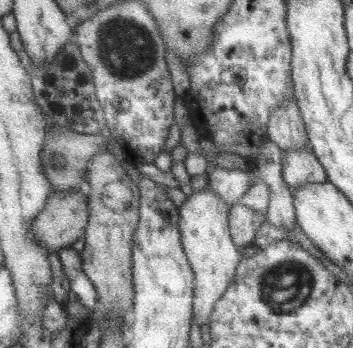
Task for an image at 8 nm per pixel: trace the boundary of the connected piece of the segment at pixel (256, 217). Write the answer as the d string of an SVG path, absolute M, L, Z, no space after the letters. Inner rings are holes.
M235 203L230 208L230 233L233 236L233 242L243 249L254 244L254 238L257 230L263 226L266 220L266 213L253 210L241 203Z

